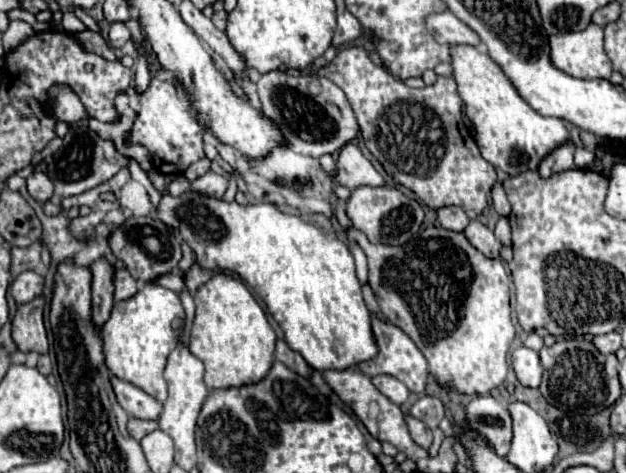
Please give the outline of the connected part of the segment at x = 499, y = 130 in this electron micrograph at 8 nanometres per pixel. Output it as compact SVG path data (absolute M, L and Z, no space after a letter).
M469 44L451 46L451 68L457 92L465 104L465 114L475 126L475 142L481 156L495 168L507 172L509 176L537 168L547 152L569 140L563 120L537 114L517 94L503 70L487 56L485 48Z

